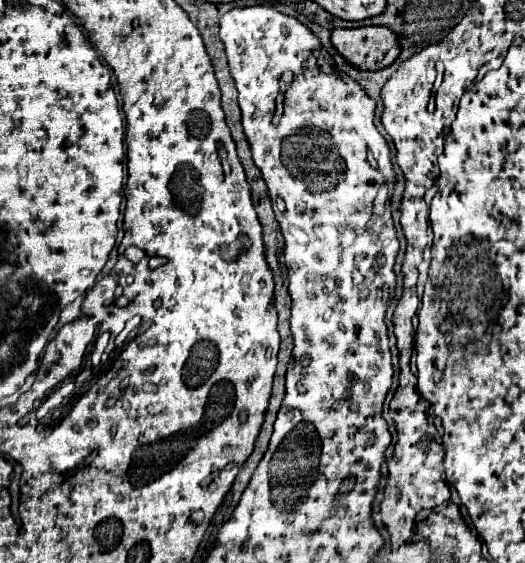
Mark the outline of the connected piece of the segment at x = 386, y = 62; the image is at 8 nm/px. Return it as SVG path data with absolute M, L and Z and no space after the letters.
M385 26L335 28L331 42L347 62L361 70L387 68L401 52L397 36Z

